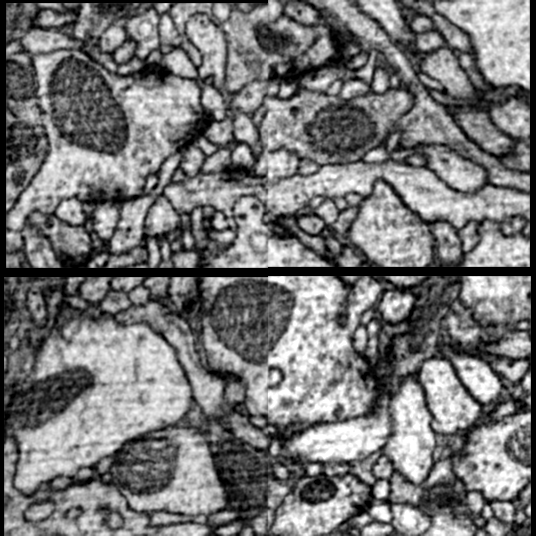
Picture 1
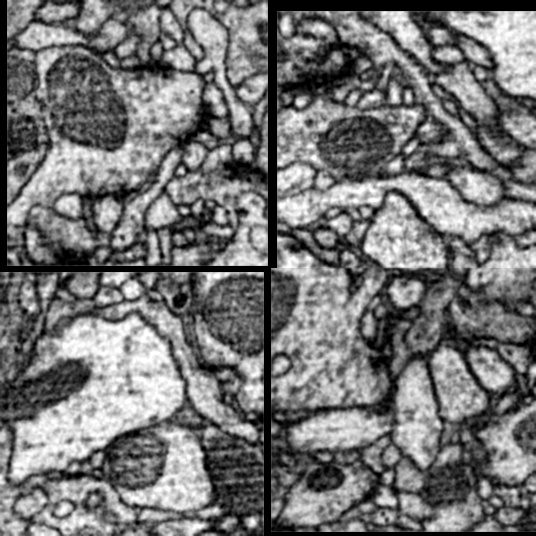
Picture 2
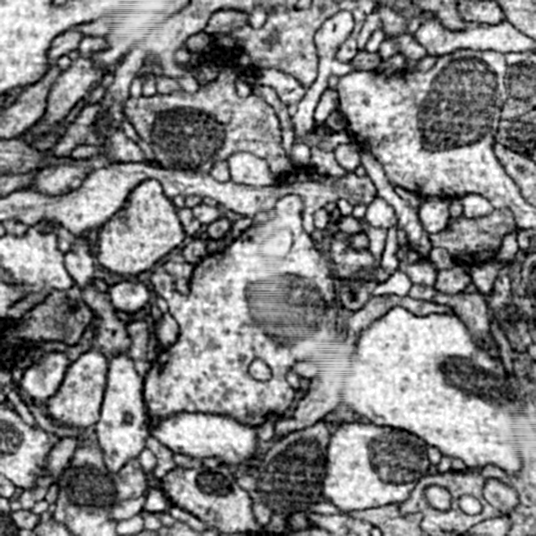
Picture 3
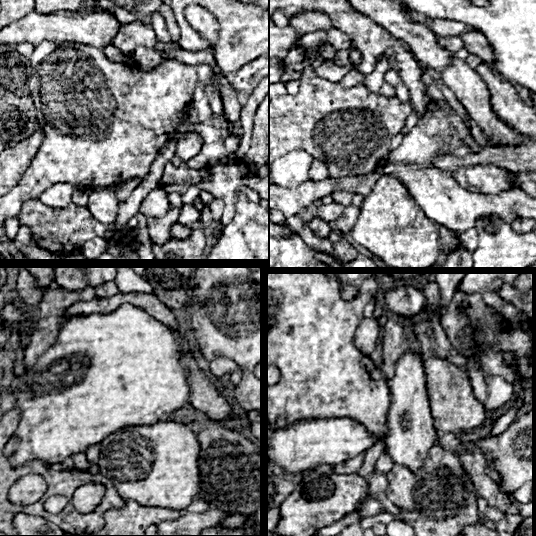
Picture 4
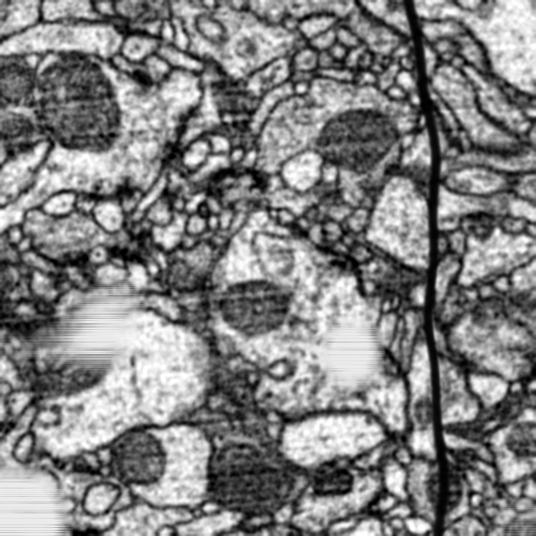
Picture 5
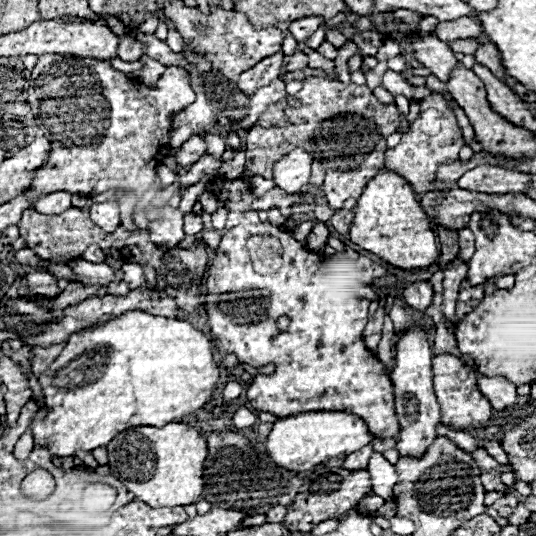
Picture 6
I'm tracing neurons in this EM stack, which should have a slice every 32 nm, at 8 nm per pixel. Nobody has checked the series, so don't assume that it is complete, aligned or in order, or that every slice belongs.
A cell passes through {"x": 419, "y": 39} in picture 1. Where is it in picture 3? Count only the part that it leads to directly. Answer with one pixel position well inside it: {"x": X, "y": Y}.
{"x": 87, "y": 45}

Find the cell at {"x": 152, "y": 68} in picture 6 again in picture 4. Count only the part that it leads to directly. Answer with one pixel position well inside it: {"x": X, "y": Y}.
{"x": 148, "y": 58}

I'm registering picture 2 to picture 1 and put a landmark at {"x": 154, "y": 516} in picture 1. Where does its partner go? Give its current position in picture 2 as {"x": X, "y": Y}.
{"x": 146, "y": 511}

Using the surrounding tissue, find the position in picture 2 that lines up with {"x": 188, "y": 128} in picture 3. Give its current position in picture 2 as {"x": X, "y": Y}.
{"x": 355, "y": 139}

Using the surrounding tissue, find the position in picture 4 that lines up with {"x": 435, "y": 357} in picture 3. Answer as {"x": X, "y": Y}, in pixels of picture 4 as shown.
{"x": 91, "y": 356}

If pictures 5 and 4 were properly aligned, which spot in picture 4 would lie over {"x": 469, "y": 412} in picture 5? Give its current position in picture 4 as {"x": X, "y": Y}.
{"x": 475, "y": 417}

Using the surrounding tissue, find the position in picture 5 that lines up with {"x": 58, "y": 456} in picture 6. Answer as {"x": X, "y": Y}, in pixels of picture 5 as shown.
{"x": 61, "y": 456}

